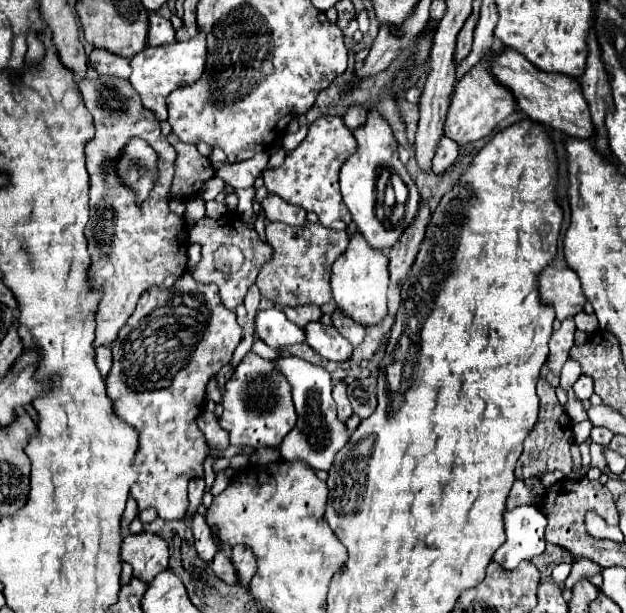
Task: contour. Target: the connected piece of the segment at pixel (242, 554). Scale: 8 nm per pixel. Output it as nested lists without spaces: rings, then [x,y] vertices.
[[[235,545],[231,549],[231,561],[233,561],[233,567],[237,569],[239,583],[247,587],[251,577],[255,575],[255,569],[257,569],[257,561],[255,561],[251,549],[247,549],[243,545]]]

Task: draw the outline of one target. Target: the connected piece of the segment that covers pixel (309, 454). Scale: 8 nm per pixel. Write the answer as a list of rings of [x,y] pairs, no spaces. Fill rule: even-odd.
[[[285,355],[277,359],[275,365],[293,387],[293,403],[299,417],[297,425],[279,447],[281,457],[287,461],[305,461],[309,463],[311,469],[317,469],[317,471],[329,471],[335,461],[335,455],[349,441],[345,423],[337,421],[337,409],[331,397],[331,375],[325,369],[293,355]]]

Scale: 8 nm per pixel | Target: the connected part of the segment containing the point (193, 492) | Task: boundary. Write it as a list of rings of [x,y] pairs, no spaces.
[[[195,477],[193,481],[189,481],[189,509],[187,515],[193,515],[195,509],[201,505],[201,497],[205,493],[205,481]]]

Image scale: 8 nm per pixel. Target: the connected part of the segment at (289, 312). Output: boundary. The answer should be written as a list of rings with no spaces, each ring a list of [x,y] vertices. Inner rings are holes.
[[[297,305],[297,309],[283,309],[283,311],[299,327],[305,327],[309,321],[319,321],[321,315],[321,309],[317,305]]]

